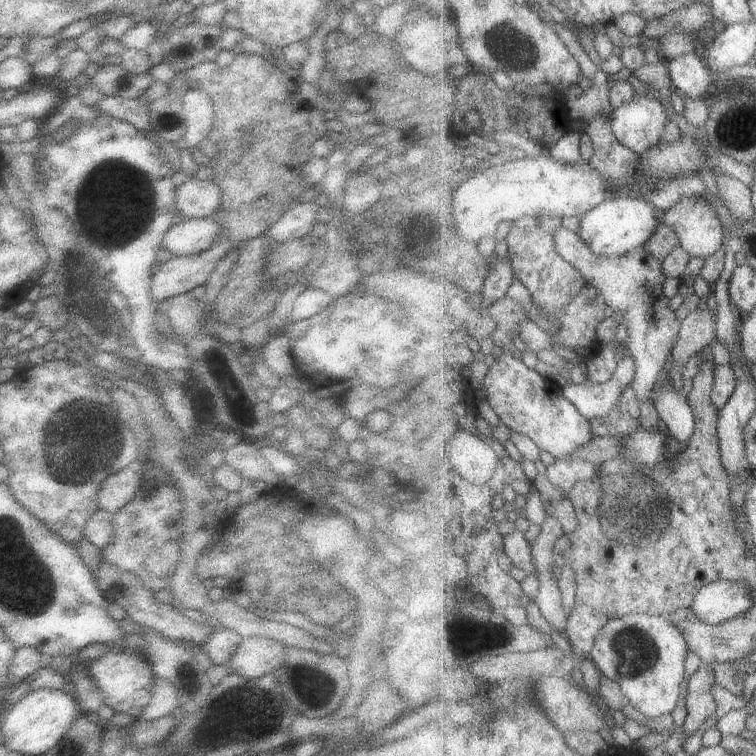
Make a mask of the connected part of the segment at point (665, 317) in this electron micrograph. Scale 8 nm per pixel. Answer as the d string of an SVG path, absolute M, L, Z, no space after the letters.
M565 226L559 229L559 232L555 232L555 243L558 247L558 254L562 255L567 262L573 264L583 274L583 278L599 292L599 296L605 299L607 306L616 312L624 326L627 327L625 344L631 358L633 358L633 362L635 362L635 378L633 378L631 388L635 390L635 396L639 400L639 410L641 410L641 416L639 416L640 427L645 428L645 430L657 430L657 424L659 424L661 418L654 404L654 391L663 370L671 360L673 346L675 346L683 326L683 320L677 318L676 310L669 306L670 299L662 292L662 284L665 282L666 277L665 272L663 272L663 262L659 258L655 258L655 254L647 254L647 250L641 246L622 257L607 257L595 254L576 232L565 228Z

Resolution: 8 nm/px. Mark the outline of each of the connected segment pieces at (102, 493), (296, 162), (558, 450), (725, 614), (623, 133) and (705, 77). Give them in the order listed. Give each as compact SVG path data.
M130 465L129 468L111 474L103 480L97 496L97 509L115 515L117 510L135 498L141 486L141 471L138 466Z
M242 51L236 55L235 60L233 60L233 63L229 64L229 66L219 67L215 61L200 63L192 68L183 70L178 74L178 76L183 76L183 78L187 79L186 82L189 88L188 90L203 90L212 103L213 121L211 131L208 133L207 138L209 139L209 142L215 145L217 153L211 162L213 174L209 179L221 190L222 195L221 205L219 206L217 213L213 216L217 222L219 222L219 236L215 238L215 242L211 244L211 248L201 254L189 257L171 256L167 262L156 265L151 274L149 284L149 294L151 294L151 300L153 300L155 305L157 302L163 302L163 300L167 300L167 298L172 298L173 296L182 294L183 292L190 292L196 286L203 285L209 279L209 276L211 276L213 270L217 267L217 264L221 262L221 258L227 254L227 250L231 250L231 248L235 248L235 246L243 247L245 242L249 242L249 240L260 236L267 228L269 228L269 226L271 226L271 224L275 224L275 222L281 218L281 214L284 214L288 210L287 208L289 208L289 206L292 207L300 201L301 192L308 189L309 186L312 186L311 182L309 182L309 179L304 174L303 167L313 156L312 144L318 139L318 137L314 135L314 130L309 123L309 110L311 109L311 104L307 103L301 97L299 83L293 79L290 79L278 68L278 66L275 66L273 62L270 62L266 56L248 54Z
M504 351L491 366L484 381L487 403L511 431L529 436L541 451L557 460L593 440L590 421L568 400L563 391L553 390L536 369L531 370L512 352Z
M725 579L703 586L703 589L699 590L695 596L693 604L689 606L688 613L695 614L697 619L705 624L719 625L740 615L745 615L753 606L751 587L745 581Z
M637 96L610 115L615 137L637 155L646 153L662 143L661 134L669 120L665 111L659 100Z
M697 53L679 54L668 61L668 70L674 88L684 97L705 97L718 87Z

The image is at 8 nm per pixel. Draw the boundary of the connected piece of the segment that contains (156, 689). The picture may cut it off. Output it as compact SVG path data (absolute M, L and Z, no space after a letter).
M154 678L153 687L151 688L151 698L145 704L140 718L145 722L153 722L157 718L167 716L177 709L177 690L171 682L163 678Z

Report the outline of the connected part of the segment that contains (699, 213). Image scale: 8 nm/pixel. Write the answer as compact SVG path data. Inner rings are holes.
M699 196L685 198L681 204L671 206L663 220L673 228L690 258L707 260L724 247L723 238L727 233L723 232L717 208Z

